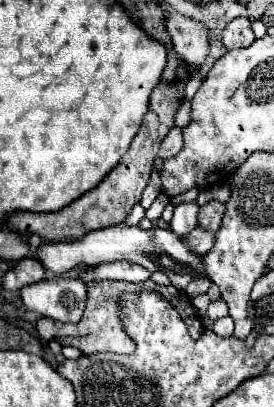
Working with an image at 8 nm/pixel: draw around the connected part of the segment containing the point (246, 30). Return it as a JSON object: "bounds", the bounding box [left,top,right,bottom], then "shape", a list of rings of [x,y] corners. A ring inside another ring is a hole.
{"bounds":[222,17,254,49],"shape":[[[236,17],[232,19],[224,33],[222,33],[222,43],[226,49],[236,49],[236,47],[248,47],[254,43],[254,31],[252,31],[252,21],[246,17]]]}

